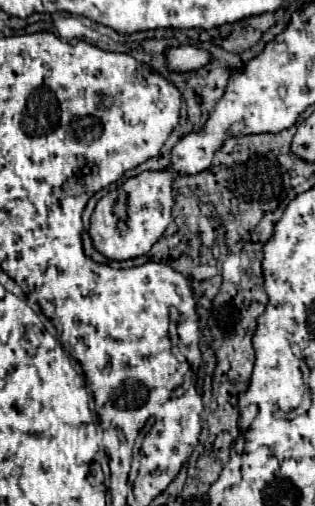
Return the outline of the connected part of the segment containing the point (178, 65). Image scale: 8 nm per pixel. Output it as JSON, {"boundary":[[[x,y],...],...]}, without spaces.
{"boundary":[[[191,45],[171,47],[166,51],[166,57],[169,70],[176,72],[195,71],[210,61],[210,55],[206,51]]]}

